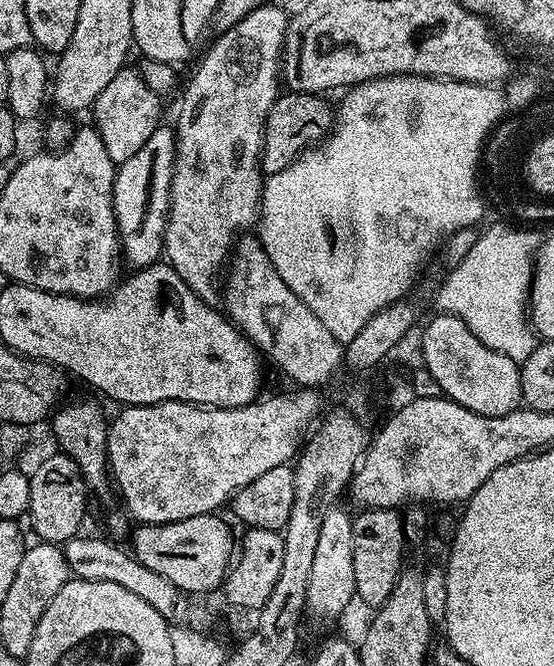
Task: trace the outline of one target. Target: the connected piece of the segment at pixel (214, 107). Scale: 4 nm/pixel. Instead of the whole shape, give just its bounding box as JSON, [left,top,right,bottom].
[163,2,289,301]

